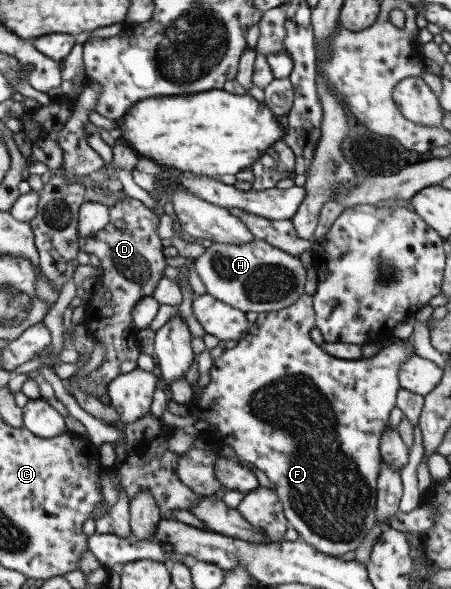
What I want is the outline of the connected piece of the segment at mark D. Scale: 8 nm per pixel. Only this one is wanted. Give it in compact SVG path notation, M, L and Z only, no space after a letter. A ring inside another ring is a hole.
M125 195L122 200L108 207L108 220L109 223L91 237L78 238L78 246L80 249L88 255L90 253L95 255L103 270L103 276L99 278L99 281L101 281L100 289L96 293L90 292L89 299L85 304L84 323L86 331L90 333L93 341L98 341L103 344L105 354L98 367L95 367L95 369L89 371L88 374L76 379L78 390L84 391L96 399L106 394L107 384L115 376L127 373L136 368L136 359L140 351L135 338L137 329L134 328L131 321L132 309L142 297L150 296L153 293L157 282L161 279L162 272L167 266L165 257L161 254L161 250L163 249L161 239L159 239L157 232L155 232L158 224L158 216L145 208L142 202Z

